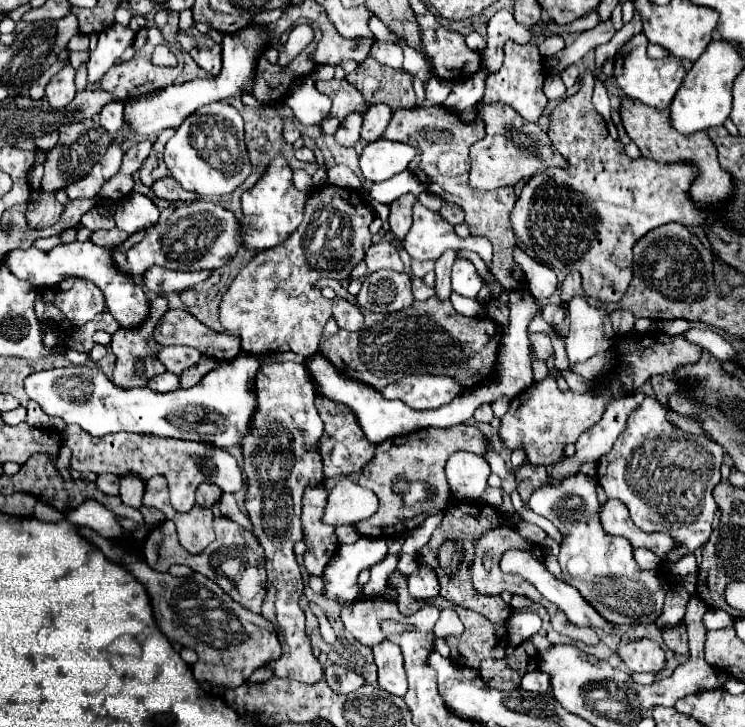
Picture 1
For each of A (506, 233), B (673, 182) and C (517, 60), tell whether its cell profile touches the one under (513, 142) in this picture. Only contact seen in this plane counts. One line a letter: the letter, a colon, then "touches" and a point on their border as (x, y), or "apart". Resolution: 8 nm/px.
A: touches (469, 163)
B: touches (554, 150)
C: touches (512, 108)

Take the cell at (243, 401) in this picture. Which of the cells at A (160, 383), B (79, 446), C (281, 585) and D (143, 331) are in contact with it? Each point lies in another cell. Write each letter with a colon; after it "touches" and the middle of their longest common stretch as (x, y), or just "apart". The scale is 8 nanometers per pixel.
A: touches (163, 392)
B: touches (146, 434)
C: touches (256, 405)
D: touches (126, 389)

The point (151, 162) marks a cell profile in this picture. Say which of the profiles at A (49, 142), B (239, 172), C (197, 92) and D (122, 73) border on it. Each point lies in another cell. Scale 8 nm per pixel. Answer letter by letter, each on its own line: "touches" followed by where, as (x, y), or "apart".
A: apart
B: touches (163, 152)
C: touches (166, 128)
D: apart

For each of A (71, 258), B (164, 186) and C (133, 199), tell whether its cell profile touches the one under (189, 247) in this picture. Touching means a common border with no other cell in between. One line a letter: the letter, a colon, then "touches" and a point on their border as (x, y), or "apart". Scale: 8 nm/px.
A: touches (120, 270)
B: touches (186, 202)
C: touches (143, 228)

